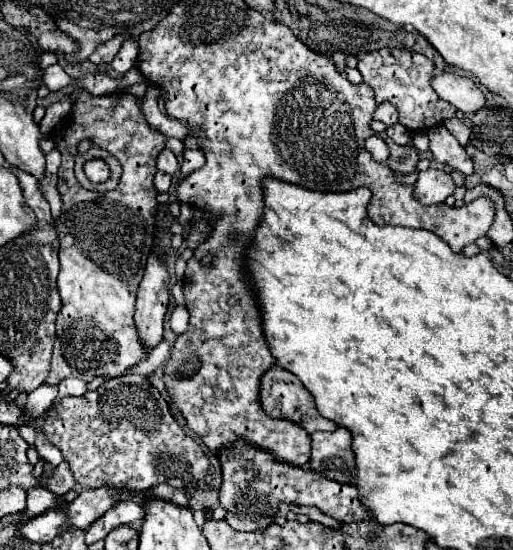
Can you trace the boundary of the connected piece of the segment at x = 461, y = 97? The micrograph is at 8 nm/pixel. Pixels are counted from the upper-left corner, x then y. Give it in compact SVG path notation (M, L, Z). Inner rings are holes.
M440 74L440 76L434 76L430 84L442 100L450 102L456 110L460 110L464 114L472 114L472 112L478 112L480 108L484 108L486 98L484 98L482 90L466 76Z

